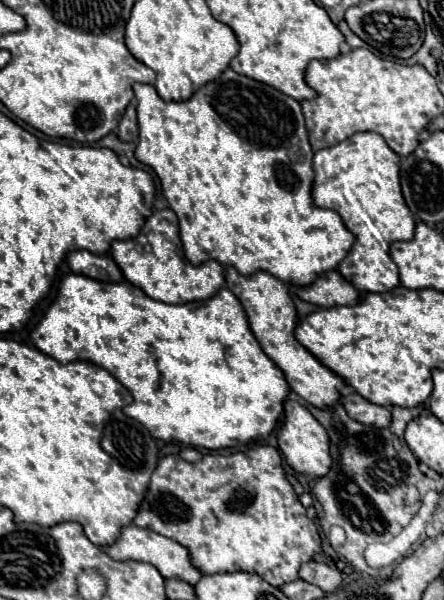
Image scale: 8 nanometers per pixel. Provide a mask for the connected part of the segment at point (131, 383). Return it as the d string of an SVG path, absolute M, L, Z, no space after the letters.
M65 274L55 300L29 338L41 352L63 364L85 360L111 372L133 396L125 414L165 442L223 450L253 438L267 438L283 414L281 402L289 396L283 372L265 356L249 330L241 302L227 288L207 300L173 306L149 298L131 282L99 282L83 274Z

